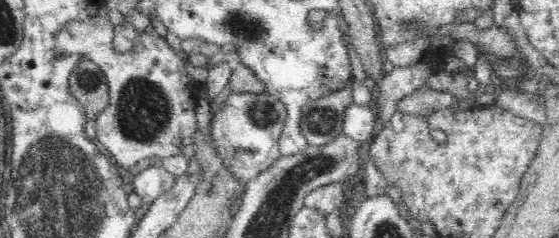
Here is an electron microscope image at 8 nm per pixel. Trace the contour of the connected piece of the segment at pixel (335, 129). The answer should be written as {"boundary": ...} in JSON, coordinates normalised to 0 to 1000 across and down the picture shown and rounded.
{"boundary":[[[631,315],[623,349],[585,403],[553,424],[542,454],[538,559],[555,613],[581,613],[612,563],[621,445],[631,433]]]}

